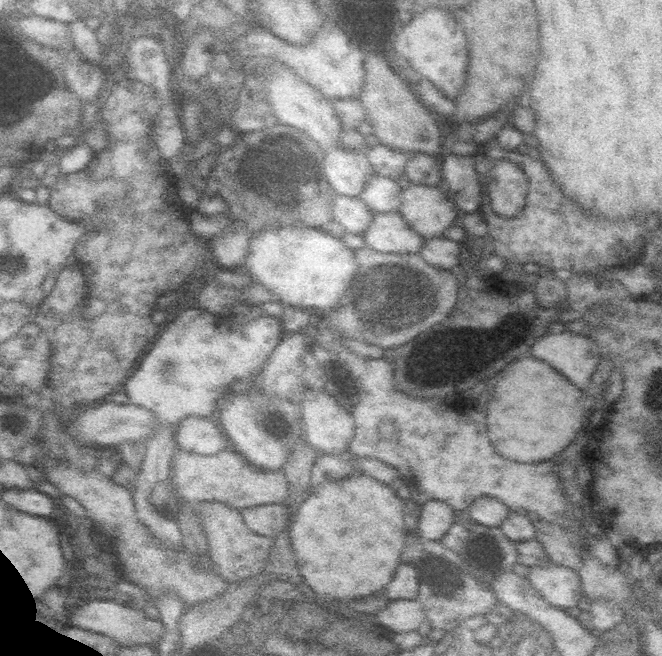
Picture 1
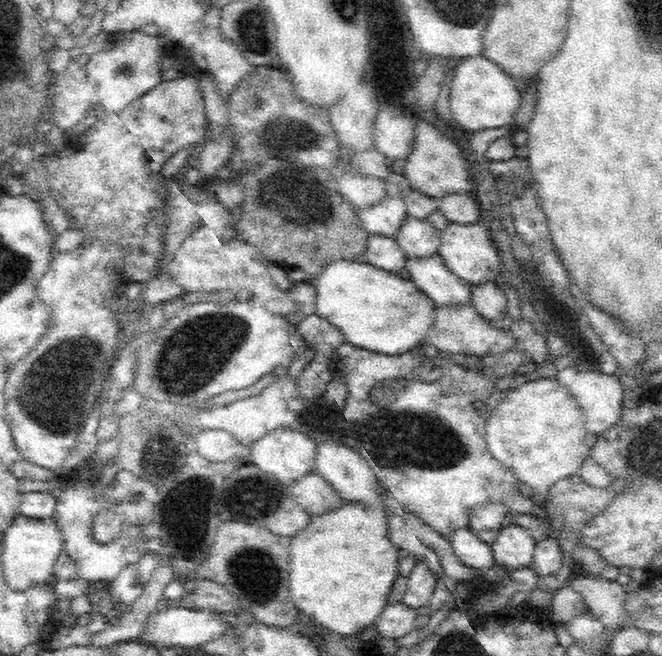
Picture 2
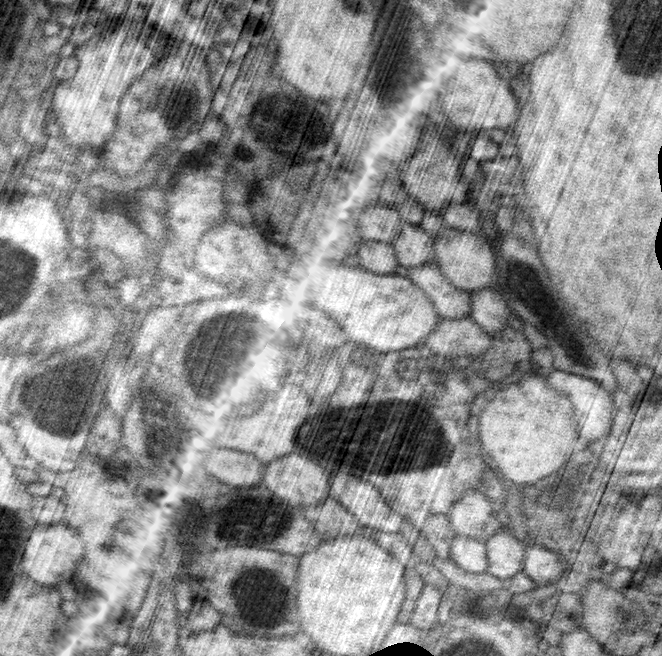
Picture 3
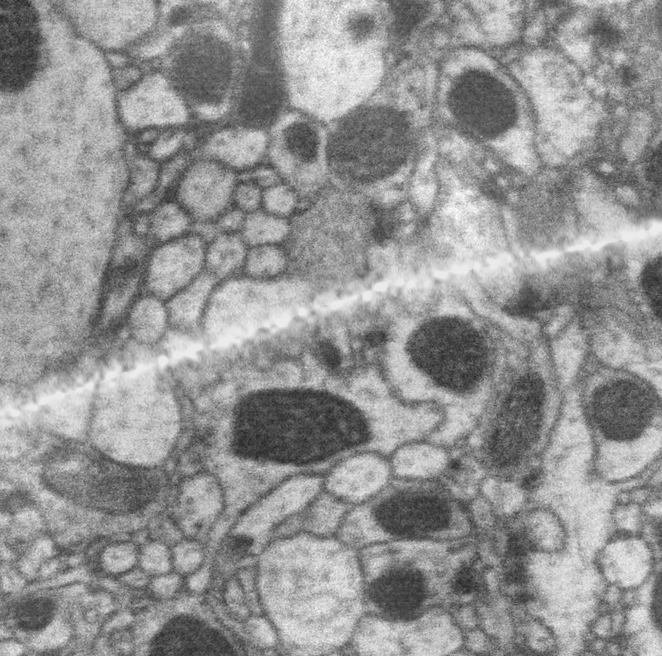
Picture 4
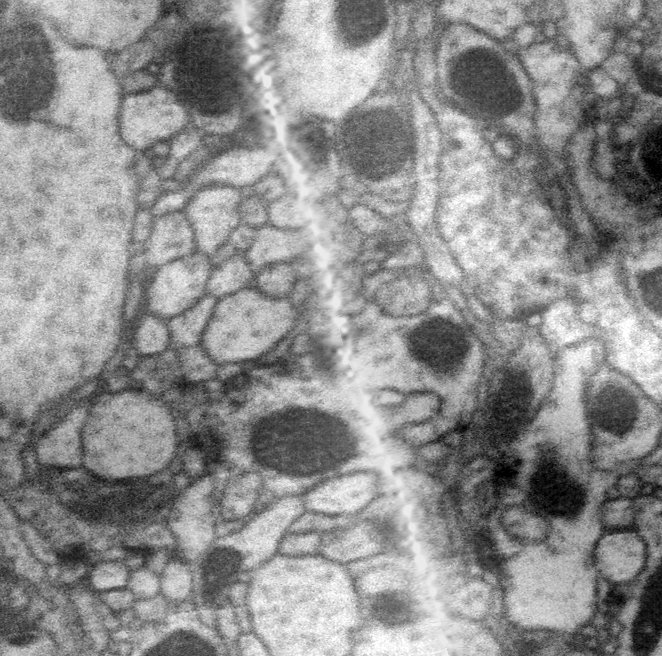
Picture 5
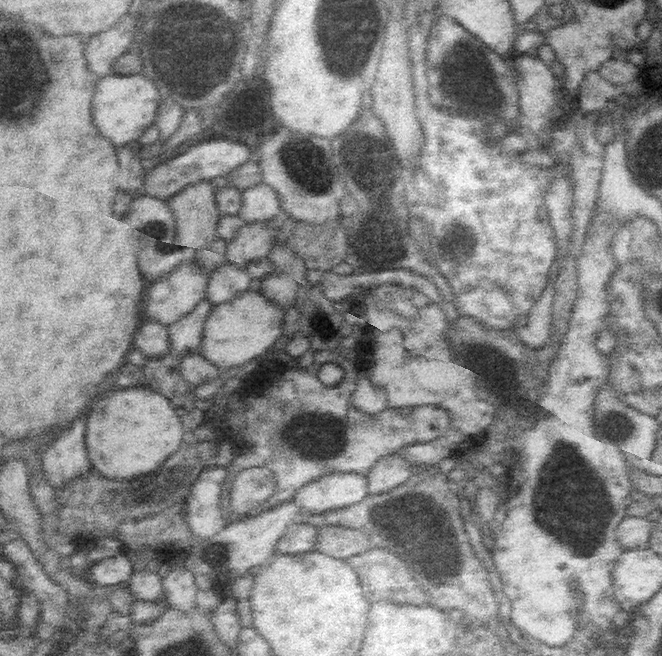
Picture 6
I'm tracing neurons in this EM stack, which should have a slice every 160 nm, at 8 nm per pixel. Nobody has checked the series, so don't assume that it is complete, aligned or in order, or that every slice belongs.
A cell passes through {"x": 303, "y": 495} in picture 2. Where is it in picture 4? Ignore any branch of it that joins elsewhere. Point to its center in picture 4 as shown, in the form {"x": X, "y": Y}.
{"x": 326, "y": 513}

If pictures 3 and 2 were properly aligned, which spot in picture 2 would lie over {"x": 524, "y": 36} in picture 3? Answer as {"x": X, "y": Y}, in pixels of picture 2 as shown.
{"x": 536, "y": 40}

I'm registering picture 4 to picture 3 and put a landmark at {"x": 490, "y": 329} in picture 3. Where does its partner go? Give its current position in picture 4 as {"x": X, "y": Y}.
{"x": 158, "y": 325}

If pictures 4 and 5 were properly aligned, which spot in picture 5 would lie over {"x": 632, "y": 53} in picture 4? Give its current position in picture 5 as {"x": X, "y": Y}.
{"x": 637, "y": 39}

